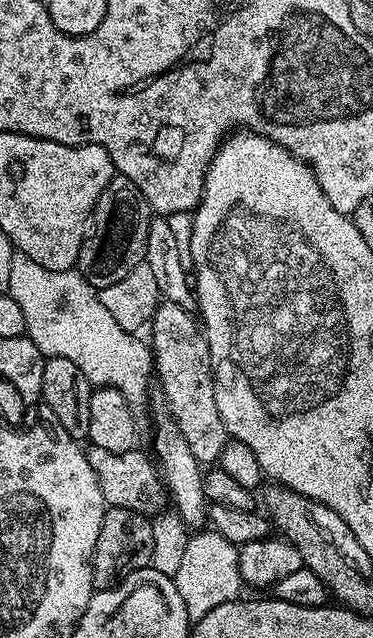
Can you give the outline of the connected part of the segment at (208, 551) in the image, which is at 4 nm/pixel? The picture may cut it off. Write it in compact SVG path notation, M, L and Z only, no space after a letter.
M208 528L189 537L181 567L175 573L173 582L186 606L189 621L195 622L218 608L220 604L235 601L241 594L242 583L238 568L239 547L226 540L216 530Z

